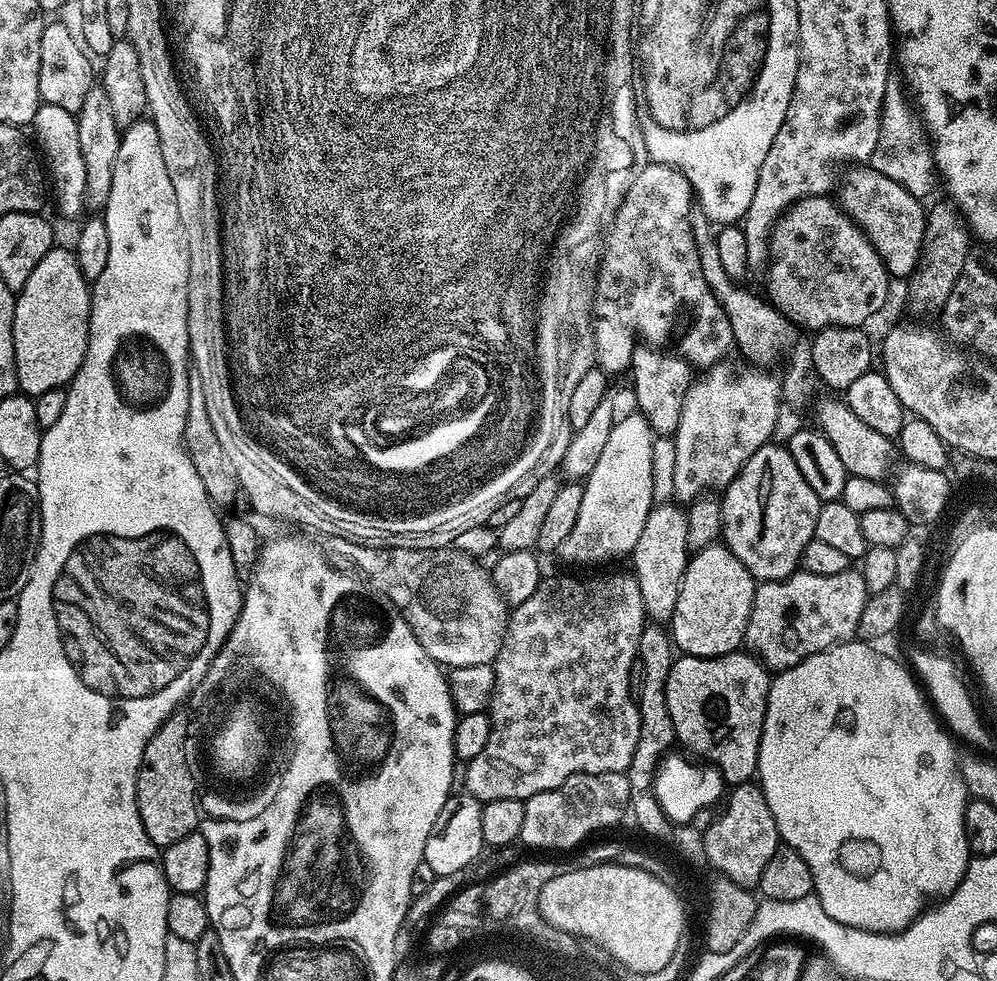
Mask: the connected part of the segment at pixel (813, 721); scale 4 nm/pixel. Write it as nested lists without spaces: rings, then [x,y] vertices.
[[[868,642],[836,644],[826,652],[819,652],[790,666],[785,672],[775,673],[776,681],[773,684],[771,681],[766,688],[764,729],[758,737],[758,783],[766,794],[766,802],[770,802],[770,814],[774,814],[781,841],[787,847],[798,850],[806,866],[810,866],[814,894],[822,902],[822,910],[826,910],[834,922],[851,928],[894,933],[907,928],[920,915],[927,896],[935,892],[952,892],[964,881],[970,859],[964,811],[970,797],[962,782],[958,751],[952,745],[953,737],[942,727],[933,705],[918,687],[913,673],[907,667],[904,669],[894,657],[884,652],[875,652],[872,648],[875,647]]]

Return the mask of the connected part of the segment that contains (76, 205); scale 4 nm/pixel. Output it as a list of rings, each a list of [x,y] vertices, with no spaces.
[[[41,103],[32,119],[30,132],[42,157],[43,167],[50,177],[51,191],[52,188],[56,191],[56,208],[66,219],[72,220],[86,208],[86,162],[82,162],[82,146],[78,143],[76,113]]]

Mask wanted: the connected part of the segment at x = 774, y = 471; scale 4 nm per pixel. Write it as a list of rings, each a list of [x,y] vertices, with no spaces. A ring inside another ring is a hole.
[[[783,443],[763,444],[723,489],[722,543],[746,566],[753,580],[785,580],[800,568],[802,550],[816,535],[822,501],[810,490],[798,462]]]

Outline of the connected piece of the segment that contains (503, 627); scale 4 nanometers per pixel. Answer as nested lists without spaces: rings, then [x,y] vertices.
[[[451,546],[436,549],[379,548],[375,554],[376,563],[368,560],[356,562],[350,566],[351,571],[361,577],[369,576],[371,587],[394,602],[404,623],[410,626],[413,640],[426,650],[429,661],[448,670],[495,661],[508,637],[510,605],[493,580],[491,571],[484,569],[477,557]]]

